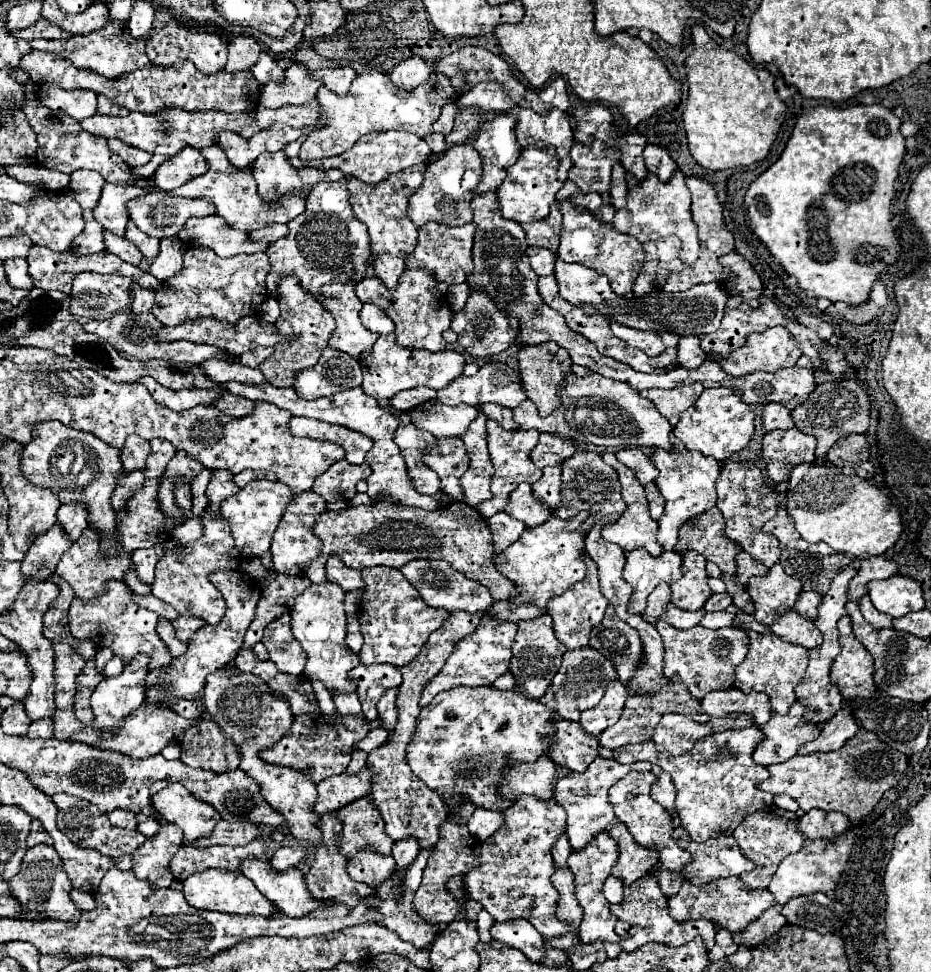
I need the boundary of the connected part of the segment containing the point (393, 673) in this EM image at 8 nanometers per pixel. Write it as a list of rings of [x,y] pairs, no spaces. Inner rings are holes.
[[[358,664],[350,670],[350,680],[356,684],[356,692],[362,702],[362,712],[368,720],[376,720],[376,702],[388,688],[402,684],[402,674],[394,666],[366,666]]]

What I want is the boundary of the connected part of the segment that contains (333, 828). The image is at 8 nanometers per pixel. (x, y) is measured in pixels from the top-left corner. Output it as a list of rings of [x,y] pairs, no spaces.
[[[330,812],[330,814],[320,814],[316,824],[320,828],[320,832],[322,832],[322,842],[316,846],[316,858],[314,858],[312,866],[310,866],[310,872],[306,874],[306,888],[312,894],[312,898],[316,898],[316,900],[340,902],[346,908],[354,908],[354,906],[358,906],[358,902],[362,898],[372,894],[372,888],[362,884],[362,882],[350,880],[348,874],[346,874],[346,858],[342,858],[342,854],[340,854],[342,820],[338,818],[336,812]]]

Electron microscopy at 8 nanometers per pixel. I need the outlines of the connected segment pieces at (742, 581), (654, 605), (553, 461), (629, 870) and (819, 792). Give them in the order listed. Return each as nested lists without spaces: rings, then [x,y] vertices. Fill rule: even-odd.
[[[740,550],[738,556],[736,556],[736,582],[748,590],[748,578],[750,576],[766,576],[768,574],[768,568],[762,564],[762,562],[756,562],[746,550]]]
[[[660,582],[648,596],[648,606],[644,610],[644,616],[648,620],[656,620],[666,612],[668,604],[670,604],[670,588],[666,582]]]
[[[540,434],[538,444],[534,446],[530,458],[532,462],[536,462],[538,468],[546,468],[546,466],[556,466],[560,462],[564,462],[566,458],[570,458],[576,452],[576,442],[566,440],[562,436],[556,434]]]
[[[614,824],[608,834],[616,840],[618,852],[620,852],[618,862],[612,868],[612,874],[620,878],[626,886],[642,878],[642,874],[646,874],[646,870],[650,870],[650,866],[658,862],[658,852],[652,848],[640,846],[624,824]]]
[[[860,730],[846,746],[834,752],[812,752],[794,756],[784,764],[768,768],[770,778],[760,782],[758,788],[770,794],[790,794],[802,810],[820,808],[824,812],[844,812],[852,822],[862,820],[874,810],[884,792],[896,786],[906,774],[908,760],[898,750],[886,746],[868,730]]]

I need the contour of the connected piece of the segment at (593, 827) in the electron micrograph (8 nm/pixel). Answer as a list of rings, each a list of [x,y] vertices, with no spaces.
[[[596,758],[586,772],[578,774],[578,772],[570,772],[564,778],[558,780],[556,790],[554,790],[554,800],[568,812],[568,820],[566,820],[566,834],[568,840],[572,844],[572,850],[580,850],[584,848],[596,834],[604,832],[608,828],[608,824],[614,822],[614,812],[608,800],[608,788],[612,784],[616,784],[620,778],[624,778],[630,771],[651,771],[652,764],[646,761],[638,761],[633,764],[618,764],[614,758]]]

